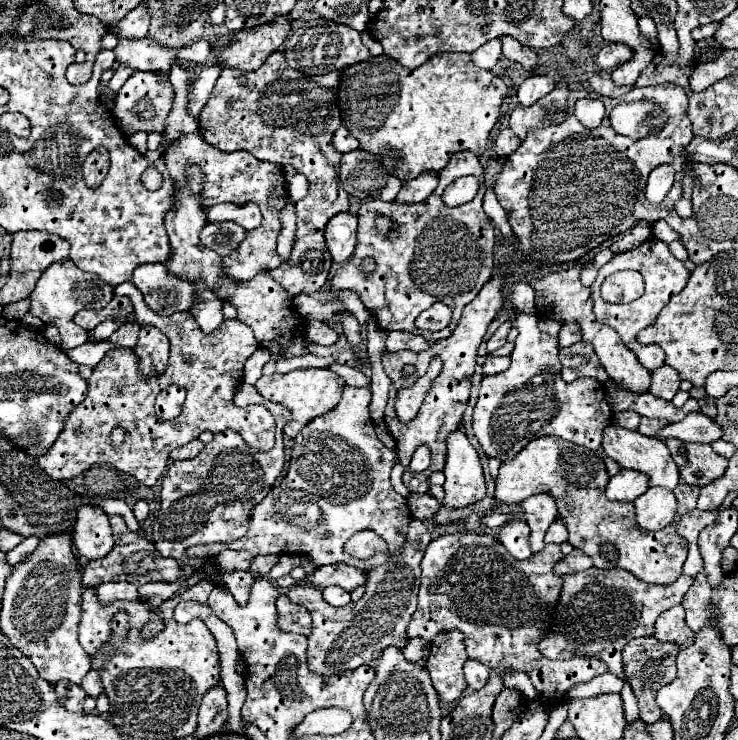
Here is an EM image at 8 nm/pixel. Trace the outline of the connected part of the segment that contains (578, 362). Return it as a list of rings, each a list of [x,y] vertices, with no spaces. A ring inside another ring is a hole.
[[[583,340],[569,348],[561,348],[559,360],[561,360],[561,376],[567,382],[573,382],[581,376],[591,376],[599,382],[605,382],[609,378],[605,368],[599,364],[599,358],[595,356],[591,344],[583,342]]]

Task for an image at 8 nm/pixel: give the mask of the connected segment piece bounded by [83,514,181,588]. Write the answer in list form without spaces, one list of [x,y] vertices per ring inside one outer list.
[[[115,514],[115,516],[109,516],[109,520],[111,520],[111,526],[113,526],[115,548],[103,560],[89,562],[83,568],[83,586],[85,588],[95,588],[103,582],[121,582],[121,580],[141,586],[141,584],[147,584],[147,582],[173,582],[173,580],[179,578],[181,566],[175,560],[167,560],[159,554],[153,554],[155,552],[153,542],[131,532],[129,526],[125,524],[123,516]]]

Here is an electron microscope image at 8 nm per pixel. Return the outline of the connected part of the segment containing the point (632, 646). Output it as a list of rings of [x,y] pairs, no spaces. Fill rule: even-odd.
[[[645,636],[645,638],[635,638],[627,644],[623,650],[623,666],[625,666],[625,676],[639,700],[639,716],[647,724],[655,724],[663,714],[657,710],[655,704],[655,692],[661,686],[667,686],[677,678],[675,670],[675,656],[679,652],[679,644],[673,642],[661,642],[655,636]]]

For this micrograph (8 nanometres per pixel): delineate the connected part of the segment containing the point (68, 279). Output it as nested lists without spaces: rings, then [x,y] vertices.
[[[59,260],[51,264],[41,278],[37,280],[35,290],[31,292],[31,314],[41,318],[45,324],[55,324],[61,332],[61,348],[71,350],[88,340],[88,332],[77,325],[72,325],[73,316],[83,308],[101,310],[109,304],[113,298],[113,288],[109,284],[103,284],[99,276],[91,276],[89,272],[79,270],[71,260]]]

